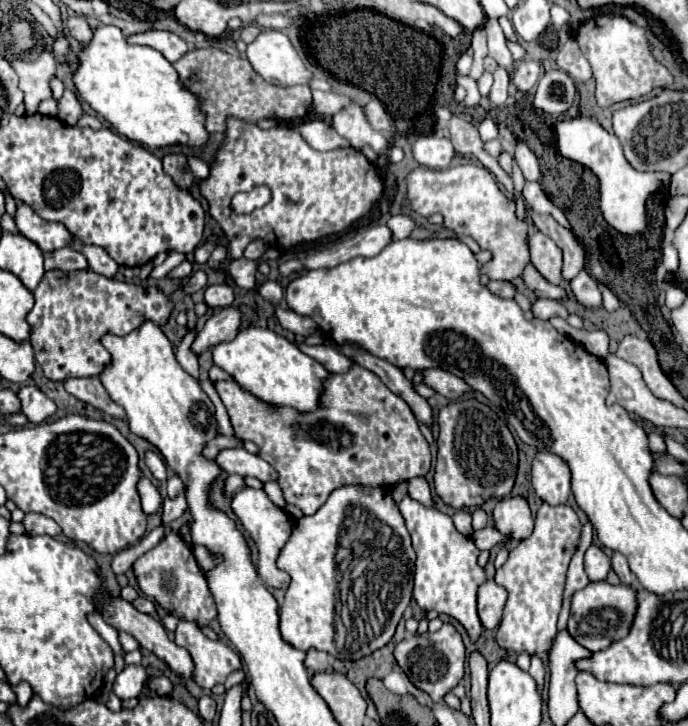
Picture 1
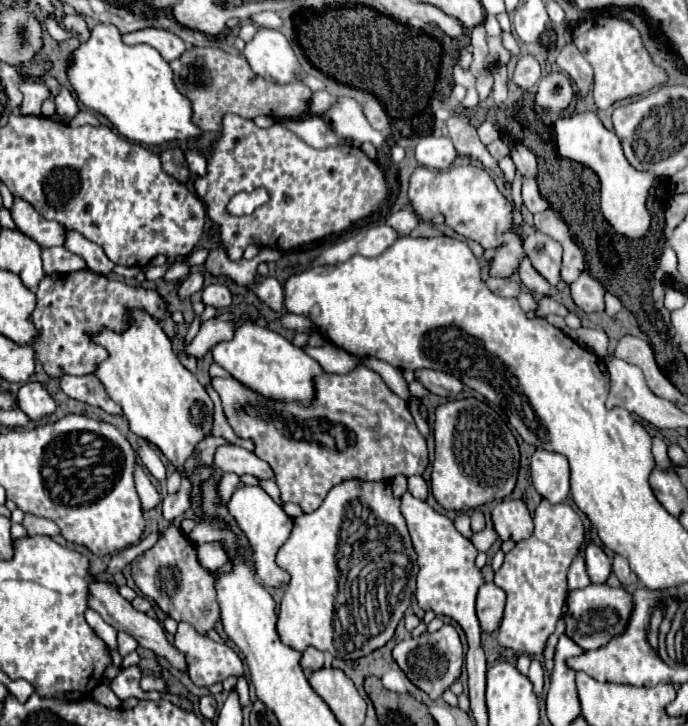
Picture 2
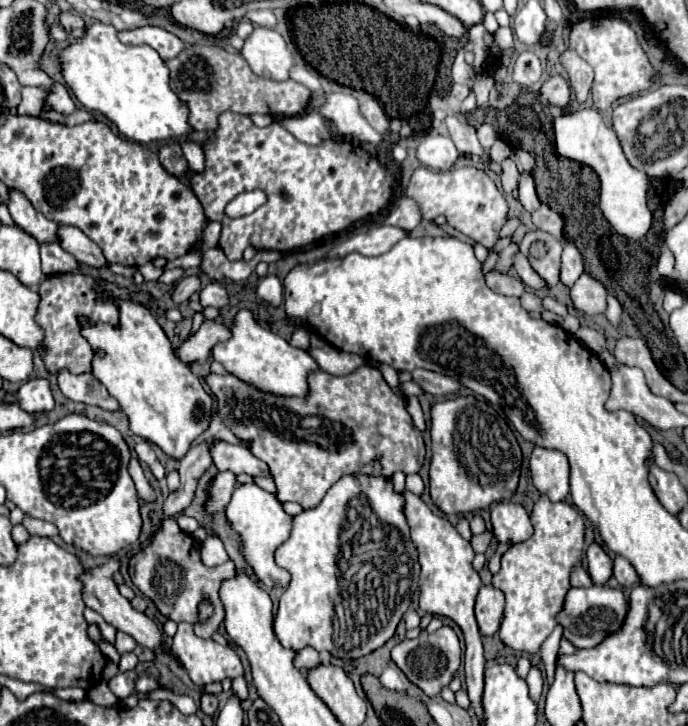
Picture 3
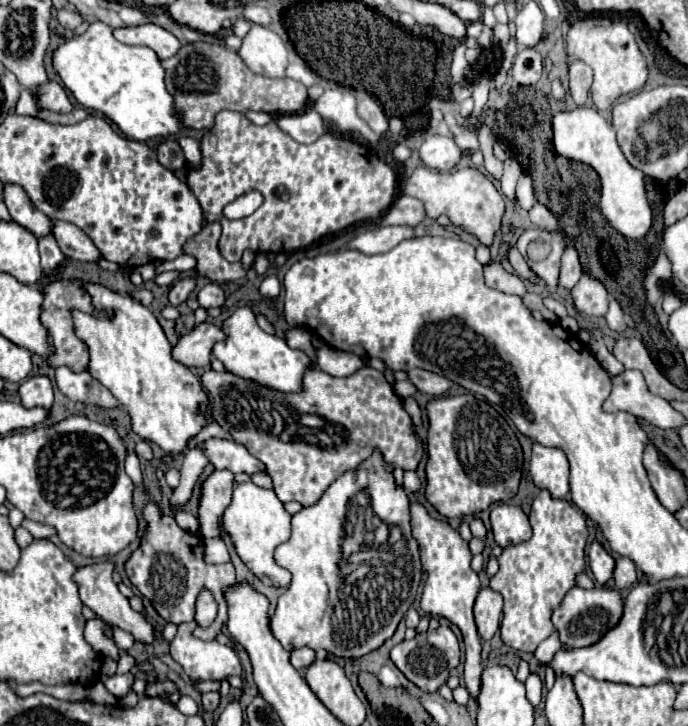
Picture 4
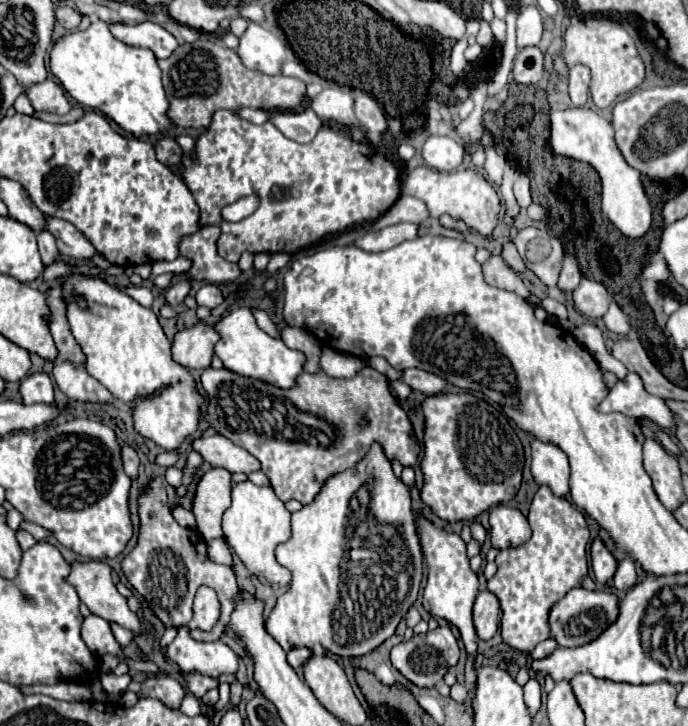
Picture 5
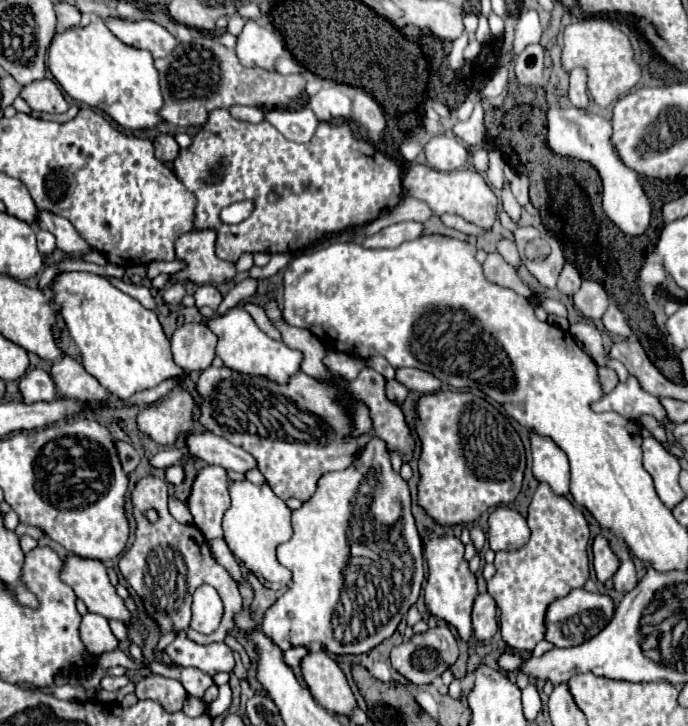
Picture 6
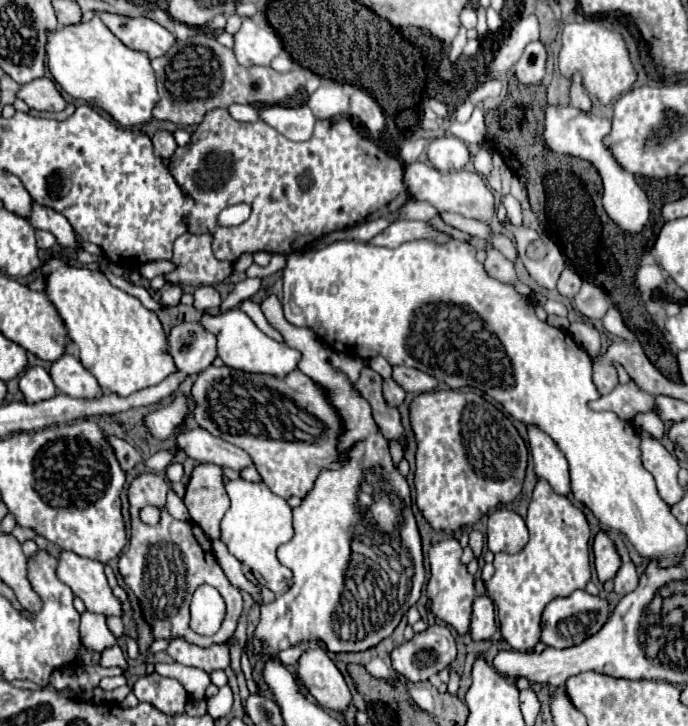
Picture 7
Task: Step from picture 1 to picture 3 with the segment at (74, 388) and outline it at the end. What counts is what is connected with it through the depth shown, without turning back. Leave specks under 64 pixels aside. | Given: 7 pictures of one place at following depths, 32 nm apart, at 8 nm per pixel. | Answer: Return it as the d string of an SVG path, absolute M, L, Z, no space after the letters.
M58 372L58 386L70 400L100 406L104 410L116 412L120 410L120 404L108 394L108 390L92 376L92 374L70 374L70 372Z

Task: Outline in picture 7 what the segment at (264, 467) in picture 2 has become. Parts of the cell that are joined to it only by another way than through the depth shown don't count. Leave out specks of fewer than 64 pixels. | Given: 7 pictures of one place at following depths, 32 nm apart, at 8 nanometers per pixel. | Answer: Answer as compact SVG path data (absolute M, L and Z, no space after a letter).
M192 428L178 434L178 446L184 450L190 458L198 462L208 462L216 466L226 466L236 472L242 472L244 468L252 466L252 458L238 446L228 444L222 438L212 436L204 428Z

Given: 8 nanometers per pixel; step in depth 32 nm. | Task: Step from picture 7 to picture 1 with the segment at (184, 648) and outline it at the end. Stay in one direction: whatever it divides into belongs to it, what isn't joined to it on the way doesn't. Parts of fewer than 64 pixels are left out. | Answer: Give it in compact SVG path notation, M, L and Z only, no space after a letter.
M180 620L176 626L176 644L188 648L196 664L196 684L212 688L228 678L230 672L242 666L240 656L226 644L206 638L192 622Z

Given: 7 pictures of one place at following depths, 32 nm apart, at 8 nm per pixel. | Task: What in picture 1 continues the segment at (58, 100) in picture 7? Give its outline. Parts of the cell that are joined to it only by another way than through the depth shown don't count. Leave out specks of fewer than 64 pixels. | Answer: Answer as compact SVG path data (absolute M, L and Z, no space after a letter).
M66 90L62 100L58 102L58 118L70 126L74 126L80 118L84 116L84 110L82 110L82 104L80 100L76 98L74 92Z

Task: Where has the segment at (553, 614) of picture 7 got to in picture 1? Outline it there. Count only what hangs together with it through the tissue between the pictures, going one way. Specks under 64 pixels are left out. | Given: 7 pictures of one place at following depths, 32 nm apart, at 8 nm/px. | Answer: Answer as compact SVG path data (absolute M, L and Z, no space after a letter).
M606 580L590 582L586 588L578 590L572 598L572 614L568 620L568 632L578 644L588 648L590 652L606 650L612 642L628 636L634 616L636 616L636 608L638 608L636 594L638 594L636 588L626 586L626 584L612 586Z

